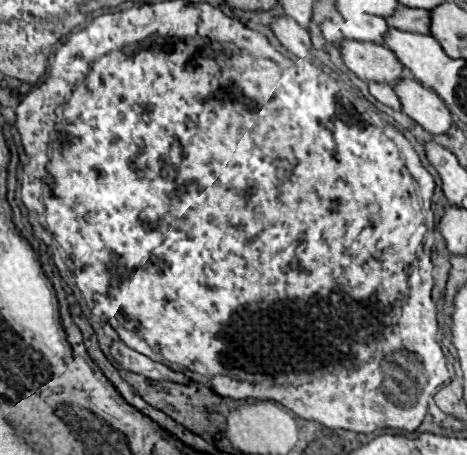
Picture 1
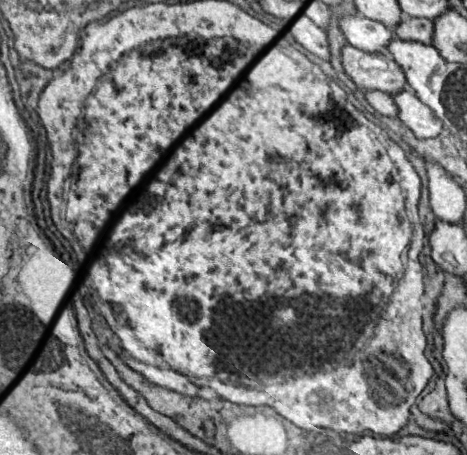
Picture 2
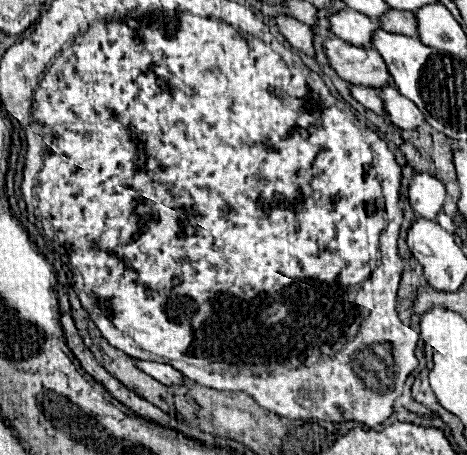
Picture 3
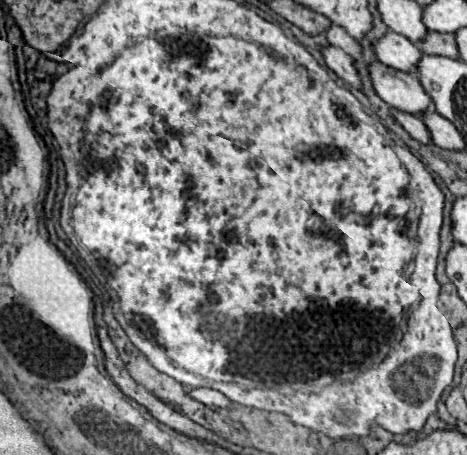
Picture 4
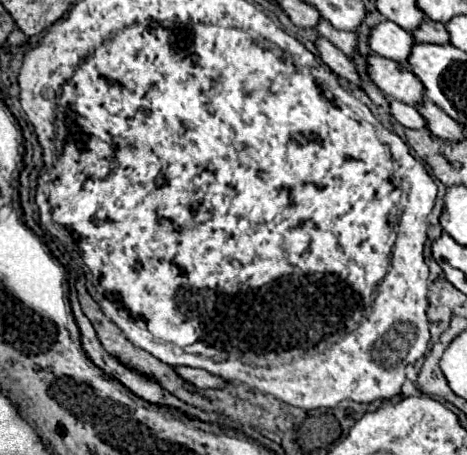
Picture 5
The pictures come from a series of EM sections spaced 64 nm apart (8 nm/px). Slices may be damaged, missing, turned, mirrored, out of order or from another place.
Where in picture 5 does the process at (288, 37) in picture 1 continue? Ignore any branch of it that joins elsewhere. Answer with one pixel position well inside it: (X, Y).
(331, 55)

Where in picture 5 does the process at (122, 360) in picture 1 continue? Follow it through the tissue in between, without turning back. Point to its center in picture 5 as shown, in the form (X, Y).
(203, 380)

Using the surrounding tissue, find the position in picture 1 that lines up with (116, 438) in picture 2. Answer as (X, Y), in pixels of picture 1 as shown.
(120, 435)

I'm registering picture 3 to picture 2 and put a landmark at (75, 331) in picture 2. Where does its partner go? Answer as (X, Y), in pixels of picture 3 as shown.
(51, 319)

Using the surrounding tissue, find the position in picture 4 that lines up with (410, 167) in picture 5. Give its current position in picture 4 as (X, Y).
(425, 184)

